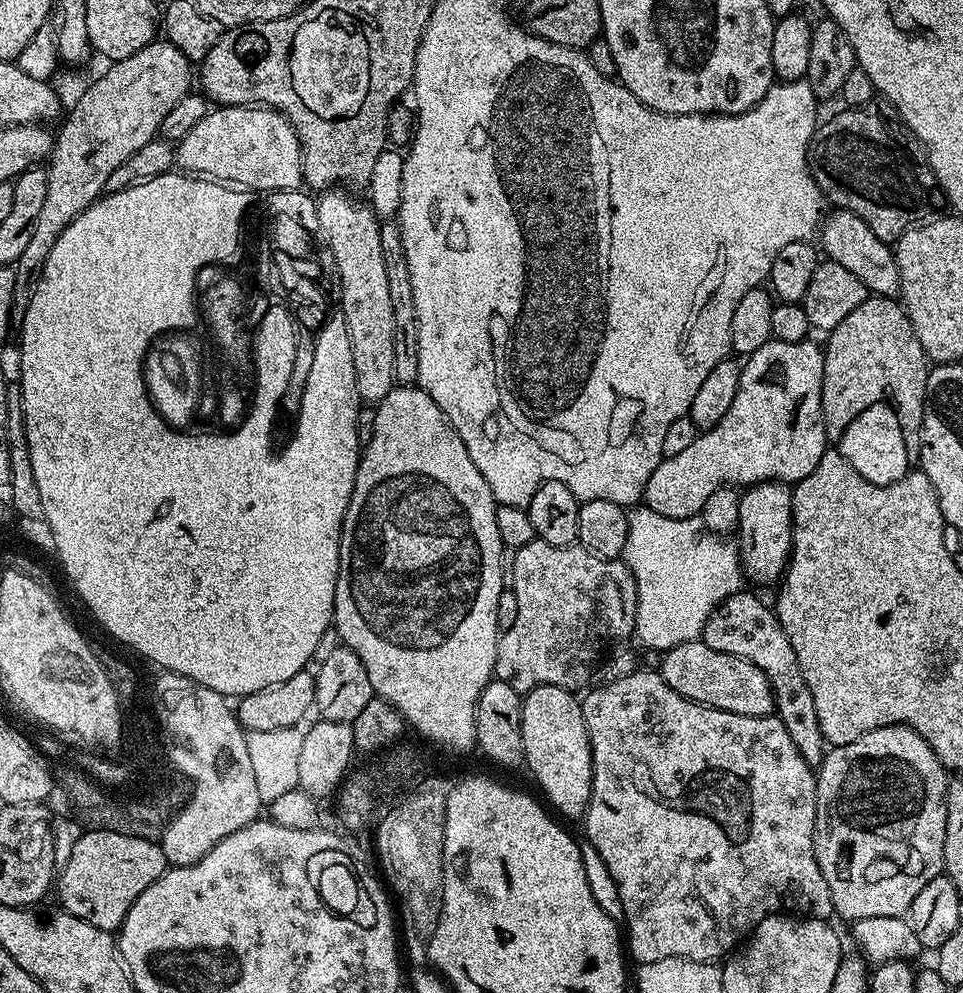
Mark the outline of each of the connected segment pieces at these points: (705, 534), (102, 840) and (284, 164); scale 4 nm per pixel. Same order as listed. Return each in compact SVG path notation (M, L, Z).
M663 516L661 520L652 520L652 528L628 528L628 537L626 538L626 546L624 547L623 561L627 564L628 569L634 574L634 582L636 583L636 593L638 594L638 602L636 603L636 631L635 639L640 639L648 648L657 648L660 654L668 651L669 648L678 646L682 642L690 642L703 637L704 627L710 618L710 614L725 600L741 591L742 569L740 566L740 553L737 545L732 544L731 539L725 538L723 535L717 534L704 526L704 521L699 518L691 520L675 520L674 518L666 518Z
M110 830L85 831L70 854L70 862L58 872L63 911L74 914L98 930L115 933L126 918L130 906L166 870L159 843L146 838L130 838L130 834L114 834Z
M213 107L190 134L178 141L175 150L177 169L200 178L227 182L256 194L291 192L299 189L304 179L304 163L296 132L292 123L274 108Z

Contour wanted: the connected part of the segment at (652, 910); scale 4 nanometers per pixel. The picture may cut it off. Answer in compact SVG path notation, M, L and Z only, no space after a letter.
M637 670L617 680L601 683L601 685L601 688L594 689L595 687L593 687L591 690L585 691L580 700L582 718L586 718L586 730L592 747L592 793L590 794L588 808L584 811L582 823L584 823L586 840L593 844L598 854L601 855L602 861L606 862L606 867L610 870L610 875L614 878L614 883L618 888L618 898L622 900L622 910L624 911L623 923L625 925L628 924L628 932L626 928L626 948L630 956L630 951L632 951L632 956L636 959L635 963L637 965L649 964L650 962L658 962L662 958L674 958L675 956L686 958L687 960L719 961L721 958L727 957L737 945L747 940L753 930L767 916L795 914L801 918L827 921L833 915L833 911L830 886L826 886L826 878L822 878L822 870L818 866L818 858L816 857L816 842L818 839L818 824L816 828L816 808L818 809L818 797L816 795L817 773L806 762L806 758L802 758L802 754L798 752L798 746L794 746L794 741L790 738L790 734L786 734L786 726L782 726L780 717L775 714L770 716L747 716L746 714L734 714L726 710L718 710L717 708L712 708L709 704L695 704L693 700L682 698L682 694L670 690L670 686L666 683L664 677L656 670L652 670L652 672Z

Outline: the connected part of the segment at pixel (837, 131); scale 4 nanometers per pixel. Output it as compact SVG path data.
M877 98L861 108L845 107L843 111L830 117L825 124L823 121L812 135L808 143L808 168L821 192L831 203L833 200L837 209L852 211L866 222L866 226L870 226L870 230L874 230L874 234L878 234L878 238L895 242L921 219L920 211L927 206L932 191L937 191L936 176L919 140L904 125L898 110L889 100Z

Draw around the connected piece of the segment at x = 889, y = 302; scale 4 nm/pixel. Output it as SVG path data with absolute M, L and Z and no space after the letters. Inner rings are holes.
M869 295L849 317L832 328L826 340L822 414L824 432L829 441L839 441L852 420L868 406L887 398L897 414L904 444L908 443L908 432L922 432L930 361L922 350L907 312L897 299ZM908 412L916 412L916 416L908 416Z

